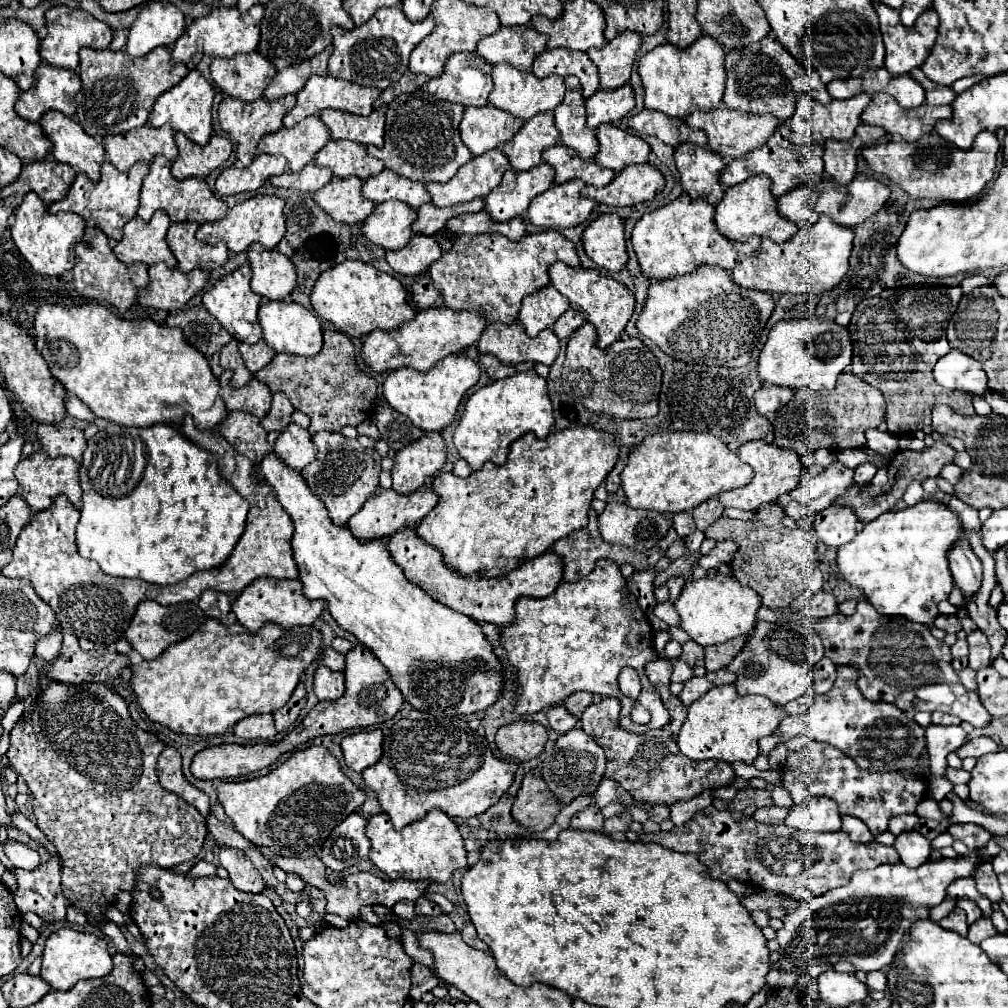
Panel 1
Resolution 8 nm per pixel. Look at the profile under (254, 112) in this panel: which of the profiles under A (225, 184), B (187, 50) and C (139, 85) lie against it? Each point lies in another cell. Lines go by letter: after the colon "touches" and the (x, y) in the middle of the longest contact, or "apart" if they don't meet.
A: touches (252, 161)
B: apart
C: apart

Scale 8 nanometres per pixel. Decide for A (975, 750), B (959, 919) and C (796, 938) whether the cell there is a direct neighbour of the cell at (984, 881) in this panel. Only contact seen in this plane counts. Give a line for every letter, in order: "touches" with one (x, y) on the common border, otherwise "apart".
A: apart
B: apart
C: touches (978, 867)

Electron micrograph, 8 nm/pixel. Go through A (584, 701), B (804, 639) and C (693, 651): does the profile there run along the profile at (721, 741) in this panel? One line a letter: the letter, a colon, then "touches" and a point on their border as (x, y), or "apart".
A: apart
B: touches (757, 694)
C: apart

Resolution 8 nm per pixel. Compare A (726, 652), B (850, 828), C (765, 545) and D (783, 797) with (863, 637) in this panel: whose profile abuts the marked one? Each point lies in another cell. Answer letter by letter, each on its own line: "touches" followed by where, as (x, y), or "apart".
A: apart
B: apart
C: apart
D: apart

